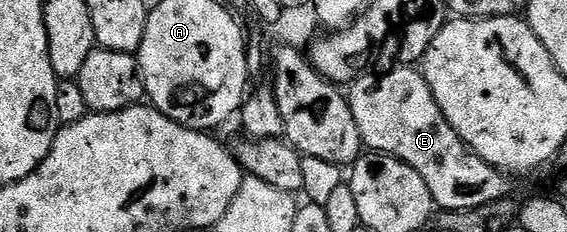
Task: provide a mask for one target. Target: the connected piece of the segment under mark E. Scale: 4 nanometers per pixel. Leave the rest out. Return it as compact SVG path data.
M408 66L382 74L364 74L350 85L349 99L364 145L372 153L392 156L417 170L440 209L452 212L485 206L510 193L508 173L489 166L449 126L422 71Z

